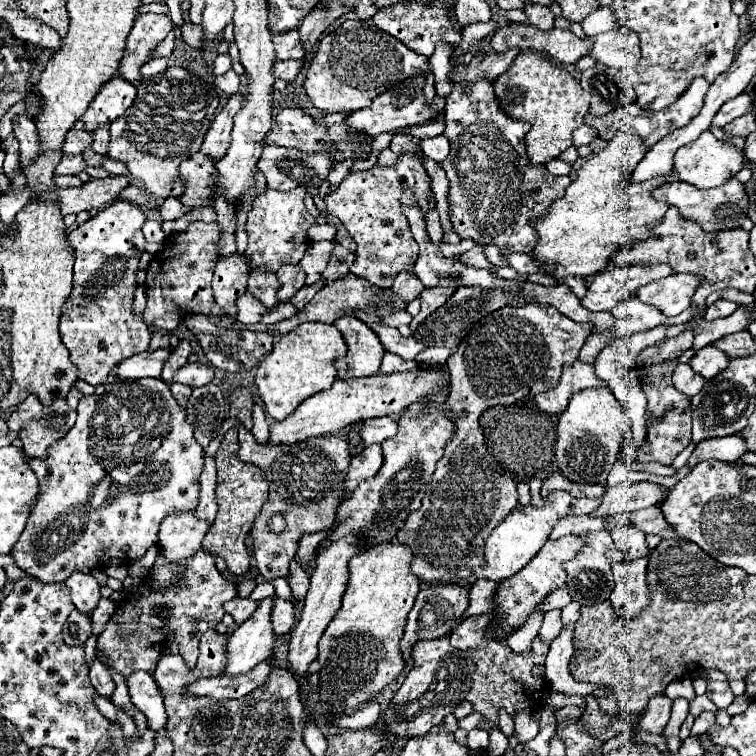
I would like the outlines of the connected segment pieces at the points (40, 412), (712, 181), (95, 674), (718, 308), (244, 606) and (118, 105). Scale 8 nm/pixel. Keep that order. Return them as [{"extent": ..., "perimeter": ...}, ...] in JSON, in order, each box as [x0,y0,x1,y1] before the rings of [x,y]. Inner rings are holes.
[{"extent":[8,394,76,458],"perimeter":[[[34,394],[28,396],[20,406],[16,406],[16,410],[12,412],[12,416],[8,418],[8,428],[18,432],[20,440],[22,440],[22,448],[26,452],[28,458],[46,458],[48,456],[48,446],[60,438],[66,436],[66,432],[74,426],[76,422],[76,410],[72,410],[68,406],[68,402],[64,398],[56,400],[50,406],[44,406]]]},{"extent":[674,132,744,188],"perimeter":[[[704,132],[696,142],[682,146],[674,156],[674,170],[676,170],[678,180],[684,180],[684,182],[694,184],[698,188],[716,188],[716,186],[728,182],[742,168],[744,168],[742,150],[728,144],[728,142],[714,138],[712,132]]]},{"extent":[90,658,114,698],"perimeter":[[[94,658],[92,666],[90,666],[90,682],[94,686],[94,690],[100,694],[100,696],[106,696],[110,698],[114,694],[114,682],[110,678],[110,670],[98,660]]]},{"extent":[704,300,738,320],"perimeter":[[[718,300],[718,302],[714,302],[712,306],[708,306],[708,310],[706,310],[704,318],[706,318],[706,320],[726,318],[726,316],[730,316],[736,308],[738,308],[738,304],[734,304],[734,302],[728,302],[728,300]]]},{"extent":[224,598,256,624],"perimeter":[[[232,598],[228,602],[224,602],[224,610],[234,618],[236,624],[242,624],[244,620],[248,620],[248,616],[252,616],[252,612],[256,610],[256,602],[252,602],[250,598]]]},{"extent":[82,78,136,132],"perimeter":[[[112,78],[94,96],[88,110],[82,114],[84,128],[88,132],[96,130],[102,124],[110,124],[112,120],[120,118],[134,102],[136,98],[136,86],[126,82],[124,78]]]}]

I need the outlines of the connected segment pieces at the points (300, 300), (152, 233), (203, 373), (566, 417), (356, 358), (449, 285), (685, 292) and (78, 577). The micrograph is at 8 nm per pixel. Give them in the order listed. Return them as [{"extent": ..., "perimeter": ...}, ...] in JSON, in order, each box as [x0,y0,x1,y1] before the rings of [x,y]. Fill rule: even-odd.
[{"extent":[288,280,324,310],"perimeter":[[[320,280],[316,286],[304,286],[304,288],[300,288],[300,290],[296,292],[296,296],[292,296],[288,302],[294,304],[294,306],[300,310],[300,308],[304,308],[304,306],[314,298],[314,294],[316,294],[322,286],[324,286],[324,280]]]},{"extent":[144,220,166,244],"perimeter":[[[146,220],[144,222],[144,236],[146,236],[148,242],[158,242],[158,244],[166,238],[160,222],[154,222],[154,220]]]},{"extent":[174,362,214,386],"perimeter":[[[194,362],[194,364],[186,364],[184,368],[180,368],[174,382],[188,384],[188,386],[206,386],[206,384],[212,382],[212,378],[214,378],[214,368],[212,366]]]},{"extent":[556,388,628,484],"perimeter":[[[588,388],[580,390],[570,398],[568,408],[560,414],[556,426],[556,462],[560,472],[582,484],[606,484],[606,478],[616,462],[622,446],[622,436],[628,430],[628,416],[620,400],[610,388]]]},{"extent":[334,316,384,380],"perimeter":[[[344,316],[334,320],[336,328],[344,334],[348,354],[336,360],[338,378],[350,380],[356,376],[372,376],[380,370],[384,348],[378,336],[358,318]]]},{"extent":[410,280,460,330],"perimeter":[[[442,280],[440,282],[440,286],[434,286],[434,288],[426,288],[422,294],[420,294],[420,302],[422,302],[422,308],[420,308],[420,312],[414,316],[414,320],[412,320],[412,324],[410,324],[410,328],[412,330],[416,330],[418,328],[418,324],[426,318],[426,316],[430,316],[436,308],[440,308],[452,294],[454,294],[454,290],[458,288],[460,284],[456,284],[454,280]]]},{"extent":[636,274,700,316],"perimeter":[[[672,274],[668,278],[642,286],[636,296],[646,304],[656,306],[664,316],[678,316],[690,306],[690,298],[696,290],[698,280],[700,278],[696,278],[694,274]]]},{"extent":[66,572,100,614],"perimeter":[[[76,572],[66,580],[66,586],[72,592],[72,602],[82,614],[92,614],[100,600],[100,584],[90,576]]]}]

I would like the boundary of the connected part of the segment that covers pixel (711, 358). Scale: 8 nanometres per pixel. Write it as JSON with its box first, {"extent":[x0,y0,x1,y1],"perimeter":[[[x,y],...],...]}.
{"extent":[690,346,730,380],"perimeter":[[[706,346],[696,352],[696,356],[690,360],[690,366],[692,370],[696,370],[696,374],[710,380],[716,374],[720,374],[728,366],[728,362],[730,362],[728,354],[724,354],[716,346]]]}

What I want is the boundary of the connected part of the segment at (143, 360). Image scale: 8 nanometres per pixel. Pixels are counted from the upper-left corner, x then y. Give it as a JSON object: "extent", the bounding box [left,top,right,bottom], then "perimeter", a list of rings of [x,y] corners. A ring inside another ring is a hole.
{"extent":[116,348,172,380],"perimeter":[[[160,348],[156,352],[136,354],[136,356],[128,358],[126,362],[120,362],[120,366],[116,368],[116,376],[118,378],[132,378],[132,380],[140,380],[146,376],[160,378],[164,362],[168,360],[170,352],[172,352],[172,348]]]}

